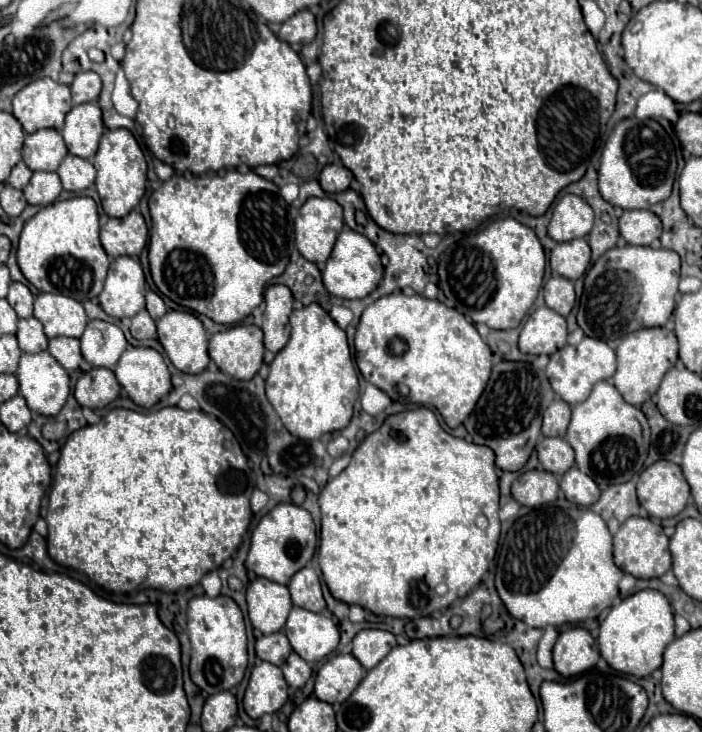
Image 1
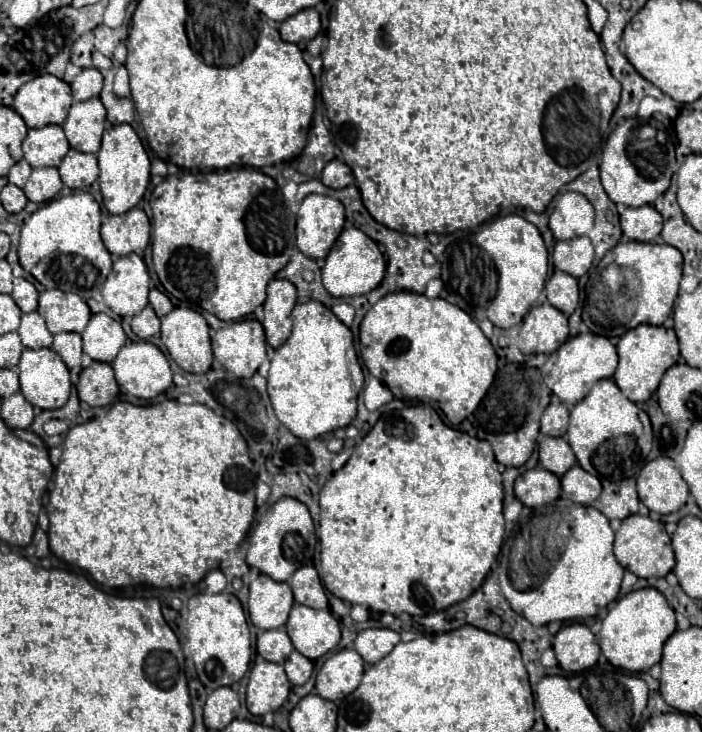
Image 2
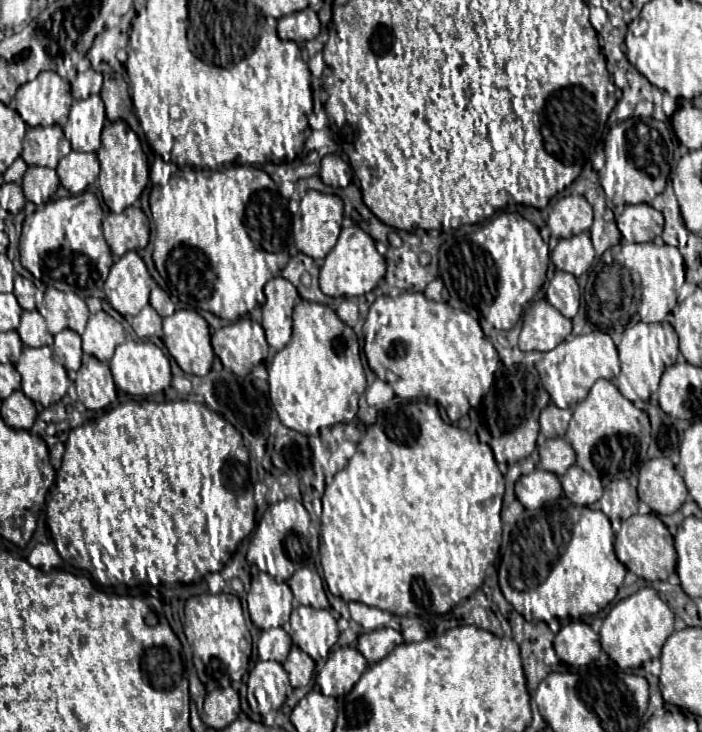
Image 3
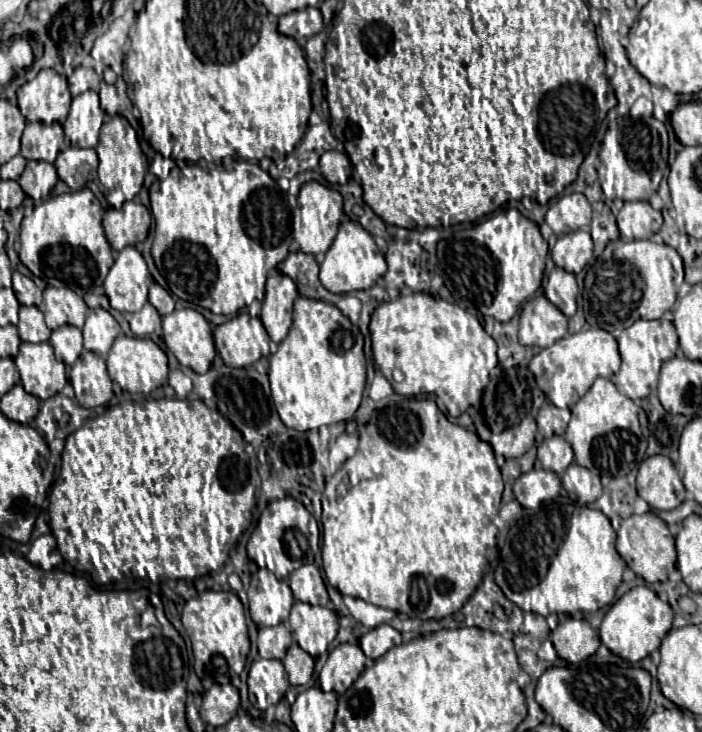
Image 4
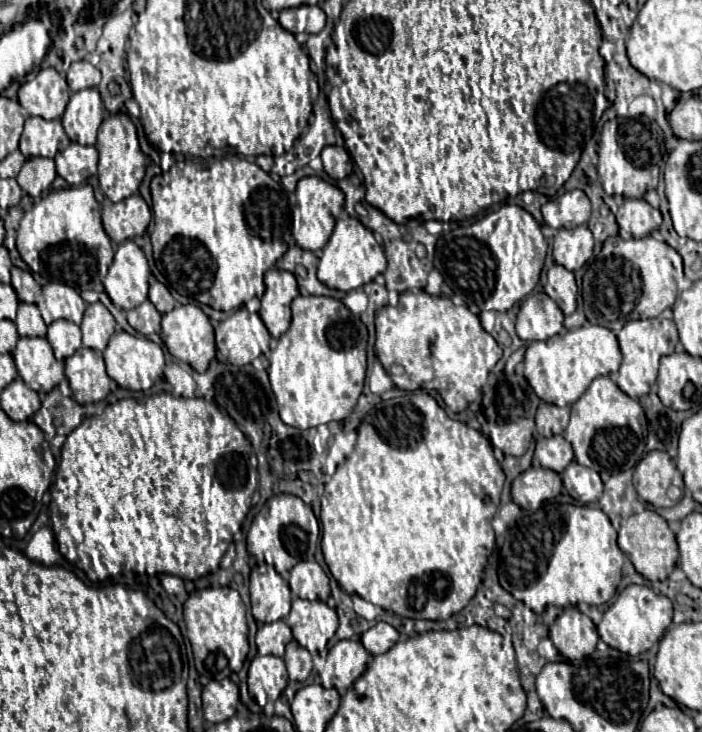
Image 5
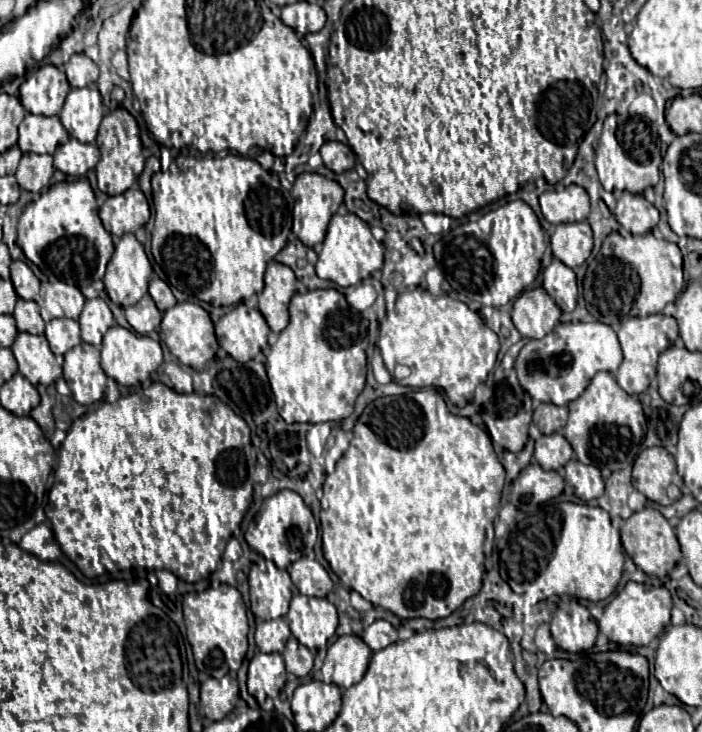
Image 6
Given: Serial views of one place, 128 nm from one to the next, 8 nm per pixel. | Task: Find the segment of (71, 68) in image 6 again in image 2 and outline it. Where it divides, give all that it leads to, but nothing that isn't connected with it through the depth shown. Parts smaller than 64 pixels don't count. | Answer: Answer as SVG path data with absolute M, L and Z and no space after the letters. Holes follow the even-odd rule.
M84 68L72 82L72 96L76 102L84 102L96 98L102 90L102 74L98 68Z

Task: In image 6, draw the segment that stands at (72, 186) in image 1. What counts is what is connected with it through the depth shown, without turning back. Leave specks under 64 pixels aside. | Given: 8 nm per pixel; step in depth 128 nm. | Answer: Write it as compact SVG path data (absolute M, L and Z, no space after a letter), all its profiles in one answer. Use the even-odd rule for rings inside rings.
M70 138L54 152L54 168L66 176L80 178L86 176L100 160L100 152L94 144L82 144L76 138Z

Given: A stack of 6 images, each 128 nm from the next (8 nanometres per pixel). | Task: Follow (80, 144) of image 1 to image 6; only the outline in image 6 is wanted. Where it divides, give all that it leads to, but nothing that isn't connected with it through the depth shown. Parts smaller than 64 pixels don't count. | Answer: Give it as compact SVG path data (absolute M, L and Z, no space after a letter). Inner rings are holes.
M96 86L70 90L60 112L60 120L72 138L92 144L96 140L102 118L104 104Z

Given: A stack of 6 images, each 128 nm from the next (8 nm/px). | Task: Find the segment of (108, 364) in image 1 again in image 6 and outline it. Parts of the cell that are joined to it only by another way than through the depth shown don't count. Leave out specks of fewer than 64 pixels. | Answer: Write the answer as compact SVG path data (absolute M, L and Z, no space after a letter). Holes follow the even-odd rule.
M94 298L94 300L86 300L78 324L82 330L82 340L86 344L100 348L106 330L114 326L114 316L102 298Z

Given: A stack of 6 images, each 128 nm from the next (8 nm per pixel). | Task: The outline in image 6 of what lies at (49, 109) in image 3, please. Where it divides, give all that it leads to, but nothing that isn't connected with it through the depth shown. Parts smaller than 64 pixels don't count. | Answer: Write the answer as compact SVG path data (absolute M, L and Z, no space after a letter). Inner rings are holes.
M42 66L20 86L20 102L30 114L56 116L70 92L66 74L56 66Z

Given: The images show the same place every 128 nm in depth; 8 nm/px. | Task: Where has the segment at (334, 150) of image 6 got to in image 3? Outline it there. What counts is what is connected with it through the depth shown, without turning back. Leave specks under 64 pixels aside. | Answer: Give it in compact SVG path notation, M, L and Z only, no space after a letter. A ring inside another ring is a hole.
M326 156L326 158L322 158L320 178L326 186L346 188L352 180L352 168L340 156Z

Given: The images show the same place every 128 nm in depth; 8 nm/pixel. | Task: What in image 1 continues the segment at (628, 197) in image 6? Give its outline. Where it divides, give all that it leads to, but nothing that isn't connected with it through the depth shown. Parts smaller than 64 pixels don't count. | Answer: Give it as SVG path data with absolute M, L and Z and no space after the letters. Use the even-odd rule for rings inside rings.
M624 210L620 216L620 236L626 244L650 246L656 238L660 238L660 232L660 218L650 210Z

